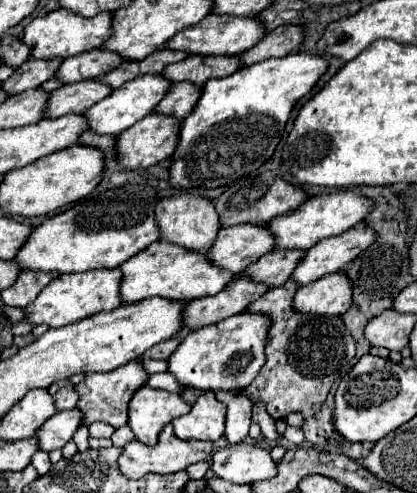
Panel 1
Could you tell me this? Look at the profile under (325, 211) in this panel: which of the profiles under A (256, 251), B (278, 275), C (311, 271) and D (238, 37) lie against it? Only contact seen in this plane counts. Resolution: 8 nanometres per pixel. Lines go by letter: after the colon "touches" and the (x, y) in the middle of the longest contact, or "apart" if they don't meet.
A: touches (273, 235)
B: touches (290, 249)
C: touches (334, 235)
D: apart

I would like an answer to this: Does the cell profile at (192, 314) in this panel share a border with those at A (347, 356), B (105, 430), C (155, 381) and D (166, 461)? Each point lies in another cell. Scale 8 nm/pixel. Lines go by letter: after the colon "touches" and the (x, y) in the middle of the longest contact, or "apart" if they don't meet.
A: touches (257, 298)
B: apart
C: apart
D: apart

